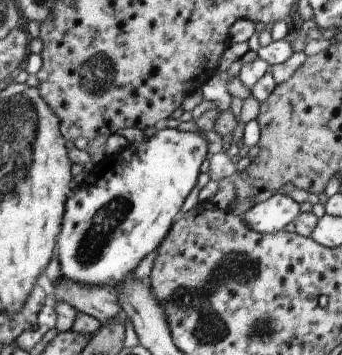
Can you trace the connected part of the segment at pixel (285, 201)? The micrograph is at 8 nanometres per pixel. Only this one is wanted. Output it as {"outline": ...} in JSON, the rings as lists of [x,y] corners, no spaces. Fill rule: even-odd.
{"outline":[[[285,194],[258,202],[243,217],[248,225],[261,234],[274,234],[285,229],[301,213],[301,205]]]}

